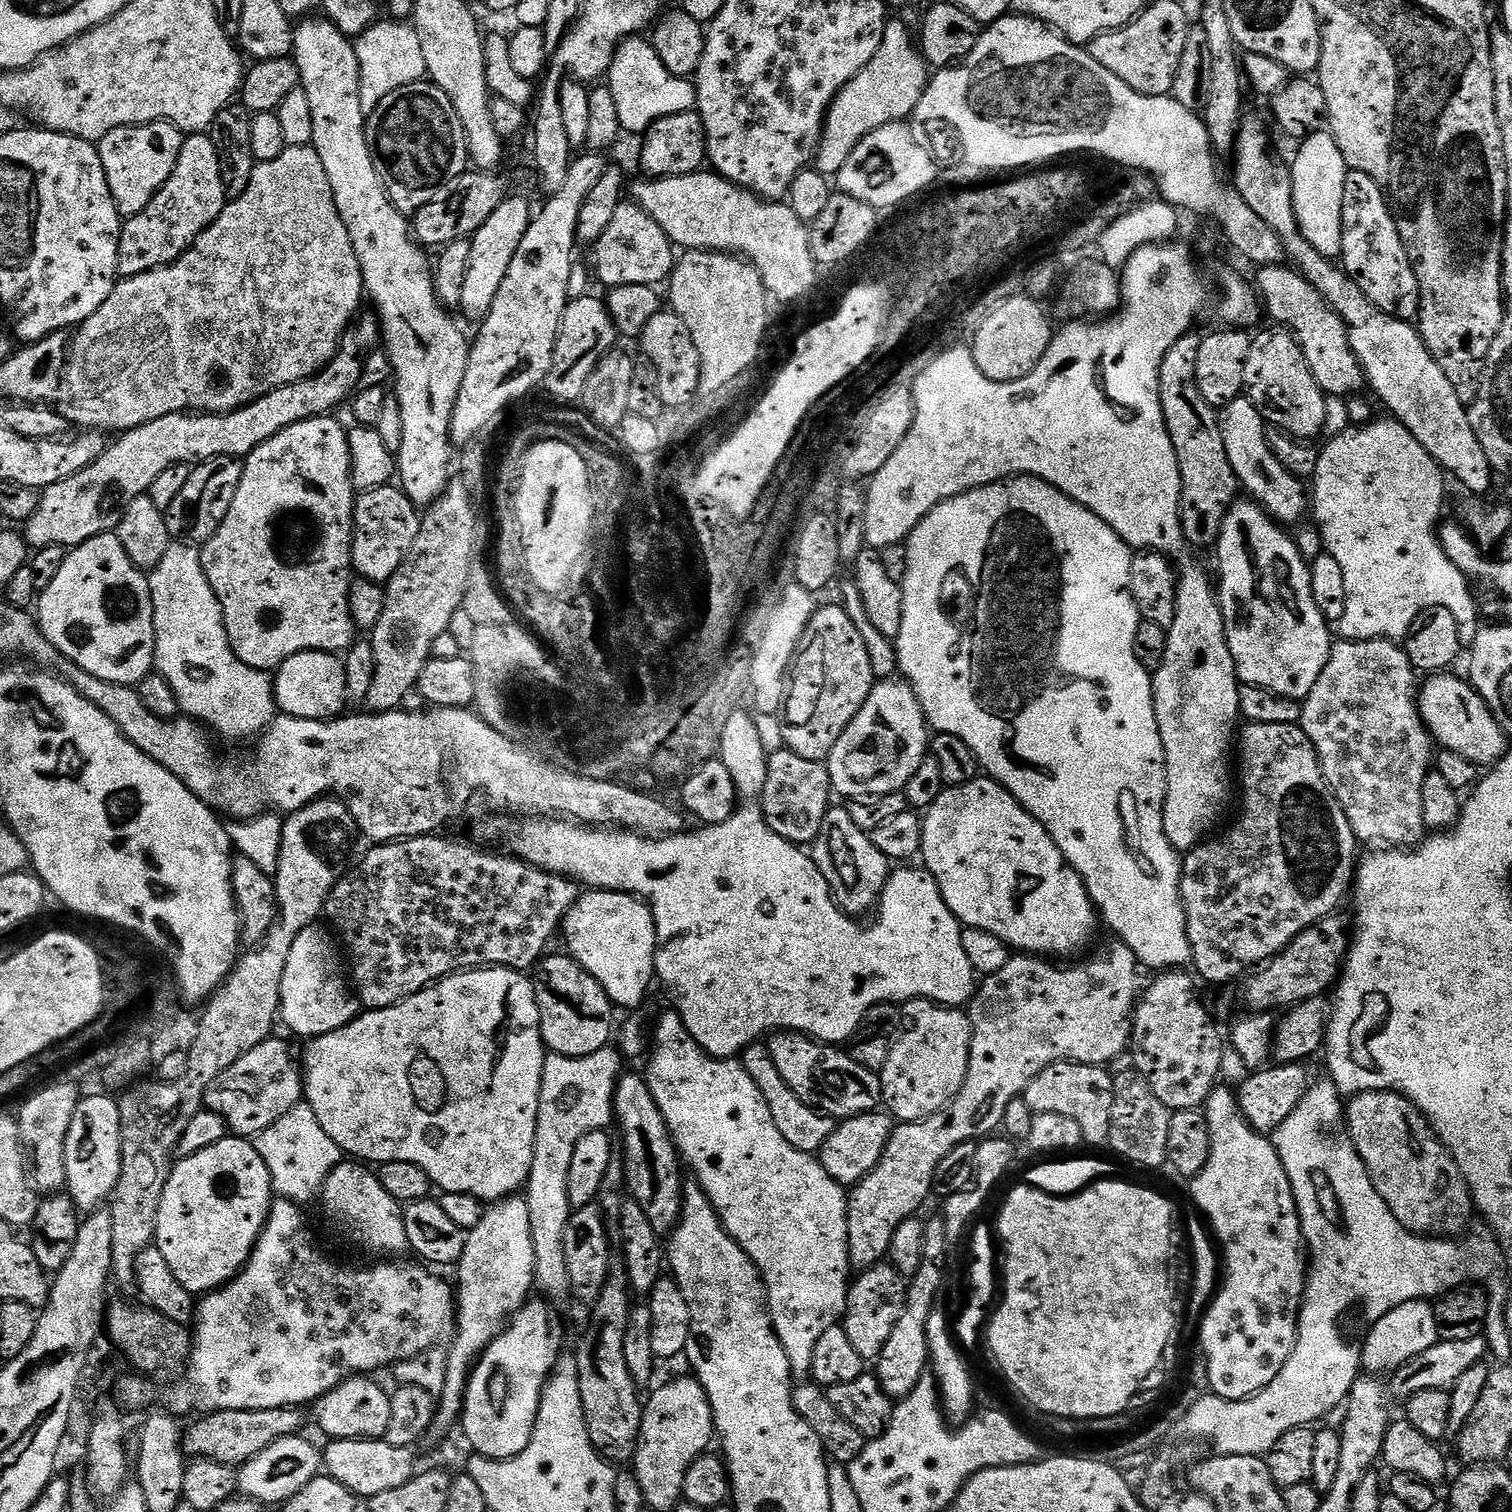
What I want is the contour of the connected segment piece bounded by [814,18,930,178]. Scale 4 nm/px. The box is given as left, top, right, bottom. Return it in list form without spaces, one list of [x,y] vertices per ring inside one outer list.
[[[896,18],[889,19],[884,25],[882,46],[878,46],[878,54],[870,58],[870,62],[859,72],[832,100],[828,114],[822,124],[818,143],[814,153],[815,171],[823,176],[834,178],[846,158],[854,154],[854,146],[866,138],[866,134],[879,132],[882,126],[896,121],[907,121],[916,108],[924,91],[928,89],[930,69],[920,53],[917,37]]]

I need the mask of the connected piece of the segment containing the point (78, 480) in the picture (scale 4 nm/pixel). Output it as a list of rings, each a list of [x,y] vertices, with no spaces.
[[[375,319],[362,320],[345,335],[339,352],[328,367],[308,380],[274,390],[261,400],[237,408],[235,412],[175,412],[132,428],[113,439],[116,441],[113,444],[111,441],[105,447],[104,453],[93,464],[86,466],[86,470],[43,489],[38,510],[34,510],[34,514],[22,528],[22,535],[28,541],[29,549],[39,550],[57,544],[71,550],[90,538],[112,532],[118,526],[126,506],[134,502],[134,498],[145,495],[154,478],[158,478],[162,470],[170,470],[170,466],[195,466],[200,461],[215,456],[246,458],[255,448],[262,446],[262,442],[274,438],[274,434],[298,422],[335,413],[335,408],[344,399],[345,403],[360,388],[360,380],[367,369],[364,367],[367,366],[372,351],[376,347],[379,349],[382,344],[379,323]]]

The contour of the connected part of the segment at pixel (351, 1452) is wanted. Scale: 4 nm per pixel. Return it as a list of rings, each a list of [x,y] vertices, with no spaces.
[[[382,1438],[379,1440],[332,1440],[329,1445],[329,1448],[327,1449],[325,1447],[322,1452],[322,1464],[326,1469],[327,1475],[333,1476],[338,1482],[342,1482],[342,1486],[349,1488],[357,1498],[370,1498],[374,1494],[382,1494],[382,1490],[394,1490],[398,1486],[402,1486],[406,1482],[410,1482],[414,1473],[417,1471],[416,1460],[414,1457],[412,1457],[412,1454],[414,1454],[412,1448],[399,1448],[398,1446],[390,1446],[390,1442],[386,1442]]]

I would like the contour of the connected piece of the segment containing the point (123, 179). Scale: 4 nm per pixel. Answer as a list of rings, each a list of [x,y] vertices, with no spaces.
[[[156,120],[153,124],[131,124],[129,128],[110,130],[110,134],[98,141],[102,166],[106,170],[106,182],[121,217],[137,216],[146,210],[146,206],[150,206],[158,190],[162,190],[170,174],[174,174],[184,138],[185,133],[168,121]]]

